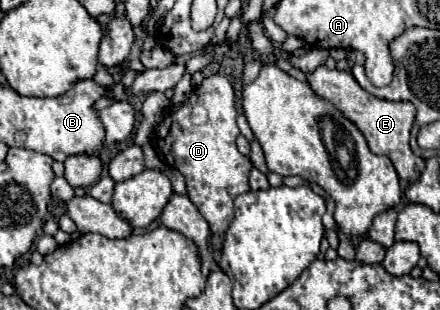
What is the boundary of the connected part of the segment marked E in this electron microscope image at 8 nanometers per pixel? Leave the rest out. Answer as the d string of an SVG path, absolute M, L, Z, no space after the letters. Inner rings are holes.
M326 65L316 67L312 73L306 73L306 81L310 85L310 89L330 101L344 117L348 117L366 137L368 147L372 149L372 153L376 155L386 155L390 157L390 161L394 163L400 179L404 181L414 181L418 171L424 169L424 159L416 157L408 145L410 139L410 129L414 123L414 115L416 115L416 107L410 101L384 101L378 99L370 93L366 93L354 79L354 75L350 71L338 71L338 69L328 69Z

